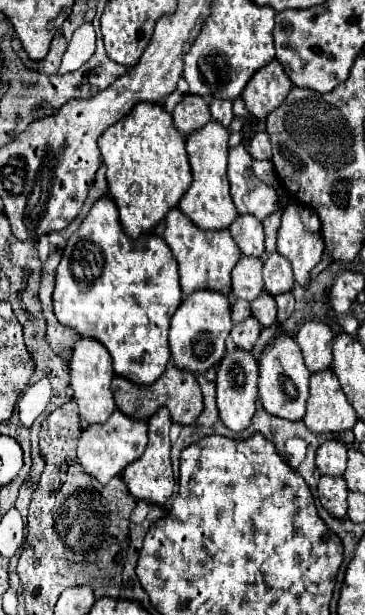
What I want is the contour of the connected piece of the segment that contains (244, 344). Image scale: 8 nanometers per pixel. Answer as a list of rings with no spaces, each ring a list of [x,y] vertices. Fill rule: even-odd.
[[[246,317],[244,321],[240,321],[240,323],[234,323],[234,327],[232,327],[232,339],[234,339],[234,343],[236,343],[236,347],[240,347],[240,349],[246,349],[246,351],[250,351],[252,347],[254,347],[254,343],[256,343],[256,339],[258,339],[258,335],[260,335],[260,331],[262,331],[262,325],[260,325],[260,321],[256,321],[256,317]]]

